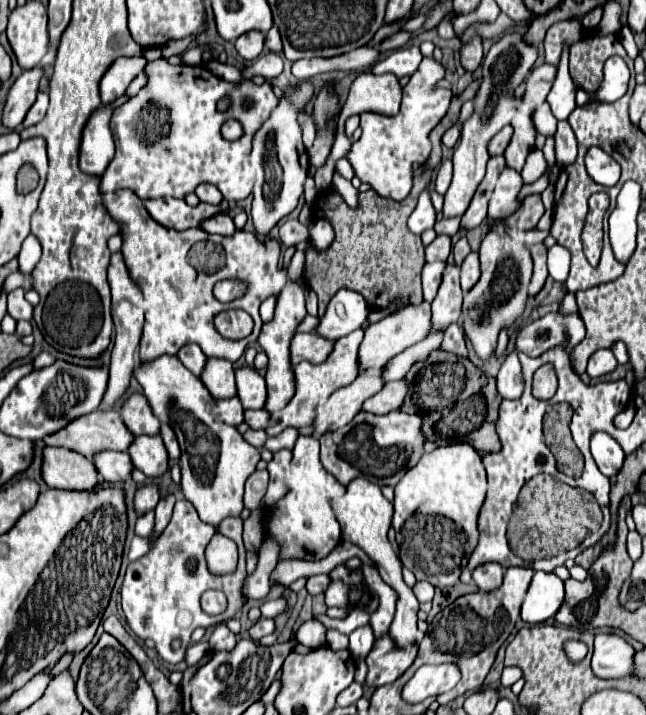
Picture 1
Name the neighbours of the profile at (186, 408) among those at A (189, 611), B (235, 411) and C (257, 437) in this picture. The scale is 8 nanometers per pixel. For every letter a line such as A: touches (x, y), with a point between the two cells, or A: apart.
A: touches (205, 521)
B: touches (219, 417)
C: touches (250, 443)

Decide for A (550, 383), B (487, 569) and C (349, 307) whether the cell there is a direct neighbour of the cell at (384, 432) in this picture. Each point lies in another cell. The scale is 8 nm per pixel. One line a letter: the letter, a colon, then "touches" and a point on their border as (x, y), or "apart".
A: apart
B: apart
C: apart

